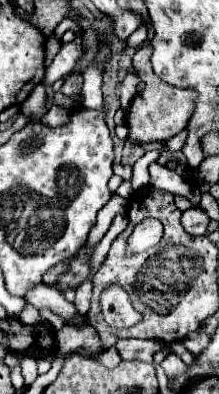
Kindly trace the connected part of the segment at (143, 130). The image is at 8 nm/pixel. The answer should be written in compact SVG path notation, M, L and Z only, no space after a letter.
M142 44L140 48L136 48L136 54L132 58L132 68L138 72L138 78L146 84L144 90L140 94L134 96L128 112L126 112L126 126L128 126L128 140L134 144L144 144L144 142L164 142L172 136L176 136L178 132L182 132L188 124L188 118L194 110L194 102L196 102L196 92L194 90L180 90L174 88L170 84L164 84L162 80L158 80L158 76L152 72L152 64L150 64L150 54L152 54L152 46L150 44Z

